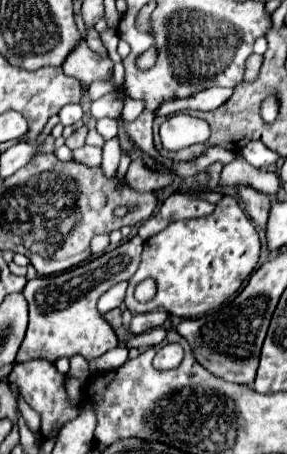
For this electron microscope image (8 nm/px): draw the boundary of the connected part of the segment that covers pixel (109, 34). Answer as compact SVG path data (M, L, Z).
M106 29L100 37L102 37L102 41L104 41L106 49L108 49L110 59L112 59L114 63L120 63L122 59L120 59L120 55L116 53L116 45L118 45L118 35L116 35L116 31L114 31L114 29Z

